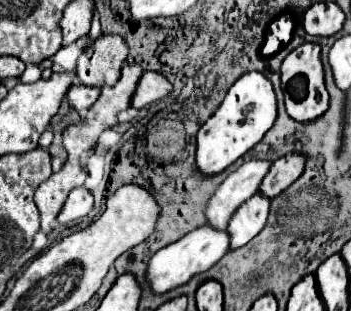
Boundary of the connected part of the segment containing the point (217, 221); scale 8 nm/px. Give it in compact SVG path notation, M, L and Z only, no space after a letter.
M247 161L237 171L233 171L211 195L205 219L213 229L227 229L231 215L259 189L261 179L269 171L271 161Z

